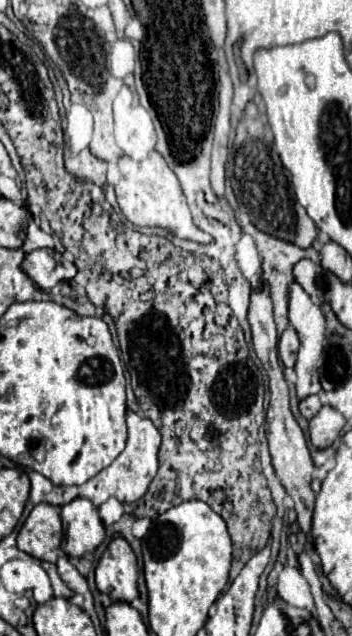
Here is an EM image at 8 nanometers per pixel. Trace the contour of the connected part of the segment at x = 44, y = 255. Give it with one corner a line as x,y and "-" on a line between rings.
45,248
25,254
23,270
45,292
49,292
51,288
55,288
61,282
73,280
77,274
77,266
73,262
65,260
59,252
45,250

